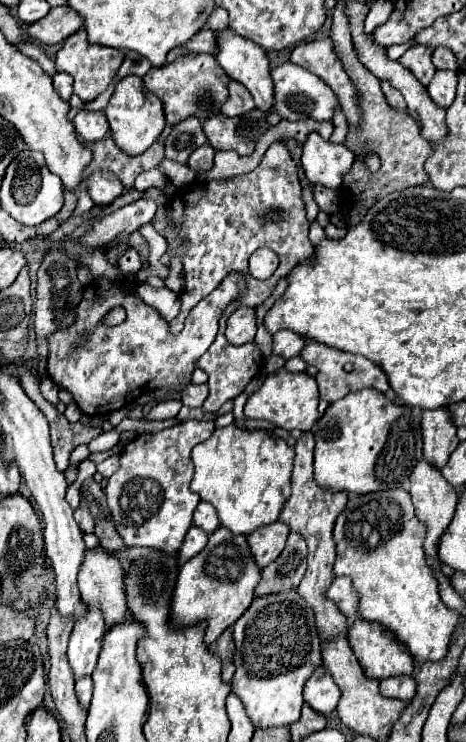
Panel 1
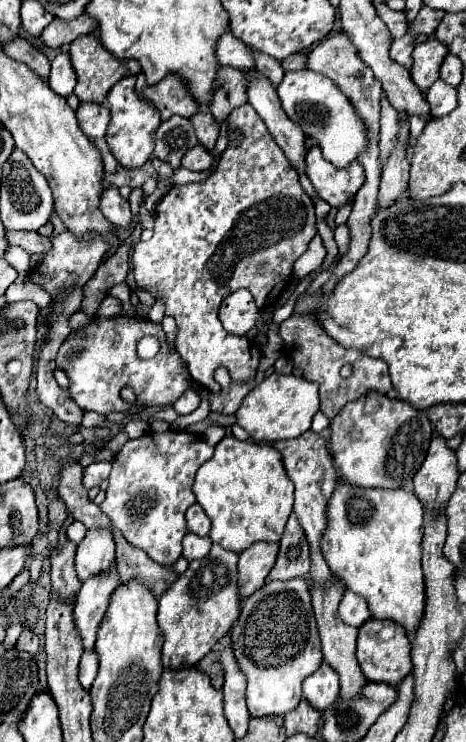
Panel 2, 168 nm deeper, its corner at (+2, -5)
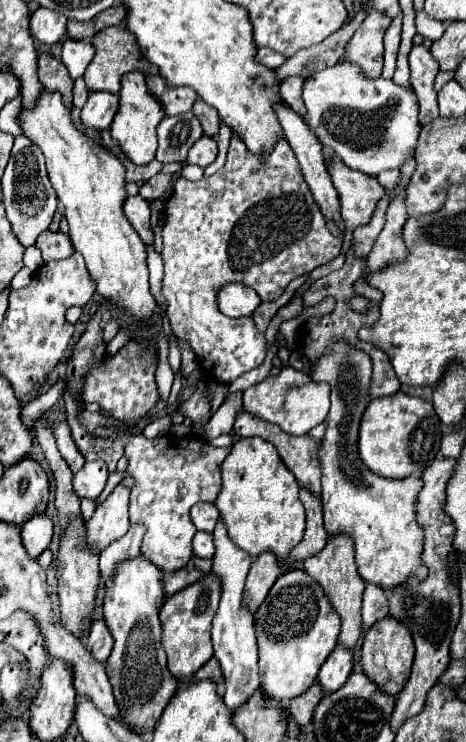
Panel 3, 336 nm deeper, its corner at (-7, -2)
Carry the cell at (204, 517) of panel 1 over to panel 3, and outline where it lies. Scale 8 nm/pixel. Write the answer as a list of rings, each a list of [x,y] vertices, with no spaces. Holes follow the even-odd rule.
[[[199,502],[191,508],[191,518],[195,528],[215,528],[217,520],[219,520],[219,512],[215,508],[215,504],[211,502]]]

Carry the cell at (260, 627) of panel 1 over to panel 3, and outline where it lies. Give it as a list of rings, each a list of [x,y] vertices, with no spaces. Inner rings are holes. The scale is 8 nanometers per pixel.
[[[293,568],[281,574],[271,586],[265,604],[257,608],[255,616],[259,678],[263,694],[287,704],[293,698],[305,694],[315,684],[317,672],[323,692],[337,692],[347,682],[353,670],[353,654],[347,648],[337,646],[339,626],[339,616],[333,612],[321,586],[313,582],[305,570]]]

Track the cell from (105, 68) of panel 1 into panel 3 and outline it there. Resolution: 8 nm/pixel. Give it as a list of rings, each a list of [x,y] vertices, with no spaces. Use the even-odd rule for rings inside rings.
[[[111,26],[93,36],[95,56],[85,70],[85,84],[91,92],[119,92],[123,74],[137,68],[141,52],[123,26]]]

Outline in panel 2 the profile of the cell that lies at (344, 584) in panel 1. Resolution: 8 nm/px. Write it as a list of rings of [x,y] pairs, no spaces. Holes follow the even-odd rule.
[[[346,589],[344,597],[340,601],[340,617],[344,623],[360,627],[364,621],[368,621],[372,617],[372,613],[368,609],[368,603],[360,595]]]

